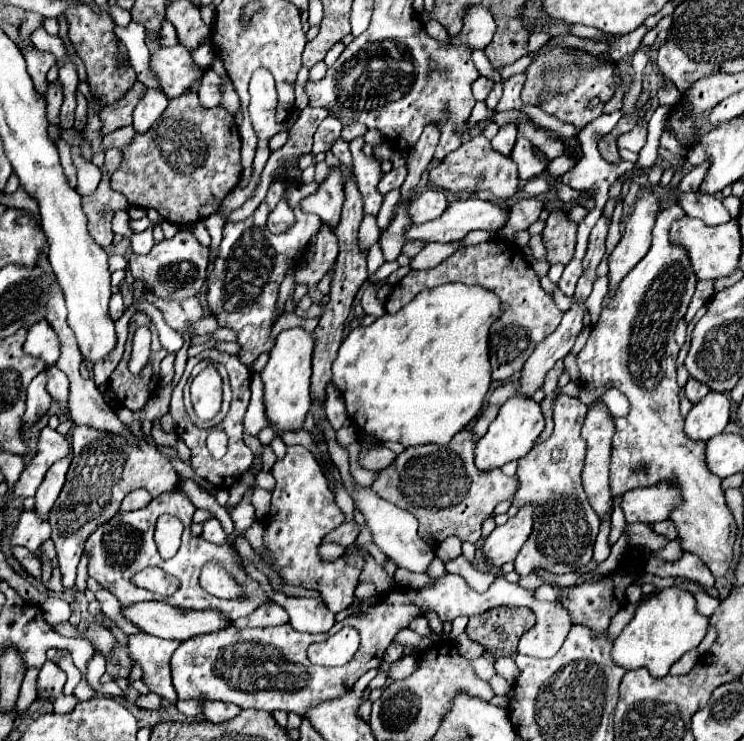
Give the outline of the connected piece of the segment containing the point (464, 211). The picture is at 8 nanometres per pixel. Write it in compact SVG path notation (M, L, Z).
M466 199L466 201L454 201L446 207L446 211L434 219L434 221L426 221L422 225L412 225L410 229L406 229L404 239L406 241L434 241L434 243L452 243L452 241L462 241L470 231L474 229L484 229L484 231L500 231L508 221L508 213L496 205L492 205L490 201L482 201L482 199Z

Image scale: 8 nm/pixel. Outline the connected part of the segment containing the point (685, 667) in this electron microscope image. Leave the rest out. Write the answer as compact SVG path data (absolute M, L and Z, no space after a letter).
M688 651L684 657L680 657L680 659L672 665L670 673L672 673L672 675L684 675L684 673L688 673L688 671L696 665L696 661L698 661L698 651Z

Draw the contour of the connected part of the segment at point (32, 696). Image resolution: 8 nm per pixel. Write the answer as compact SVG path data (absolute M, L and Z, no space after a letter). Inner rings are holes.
M30 667L28 671L26 671L26 677L24 677L24 681L22 681L22 689L20 689L20 697L18 697L18 709L20 709L20 713L24 713L30 705L32 705L32 701L36 701L36 679L38 679L38 673L40 673L40 667Z

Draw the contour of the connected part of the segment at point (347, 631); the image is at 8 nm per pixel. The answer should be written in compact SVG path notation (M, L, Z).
M344 627L322 643L308 647L308 657L314 665L346 665L358 651L360 635L354 627Z

